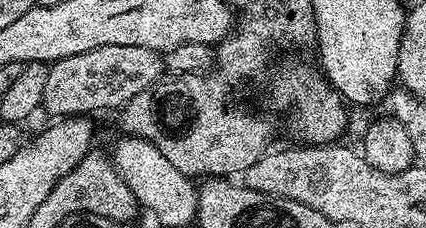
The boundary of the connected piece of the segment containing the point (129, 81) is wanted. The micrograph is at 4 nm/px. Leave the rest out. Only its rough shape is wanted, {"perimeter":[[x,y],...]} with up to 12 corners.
{"perimeter":[[91,48],[49,66],[57,120],[117,112],[158,81],[162,55]]}

